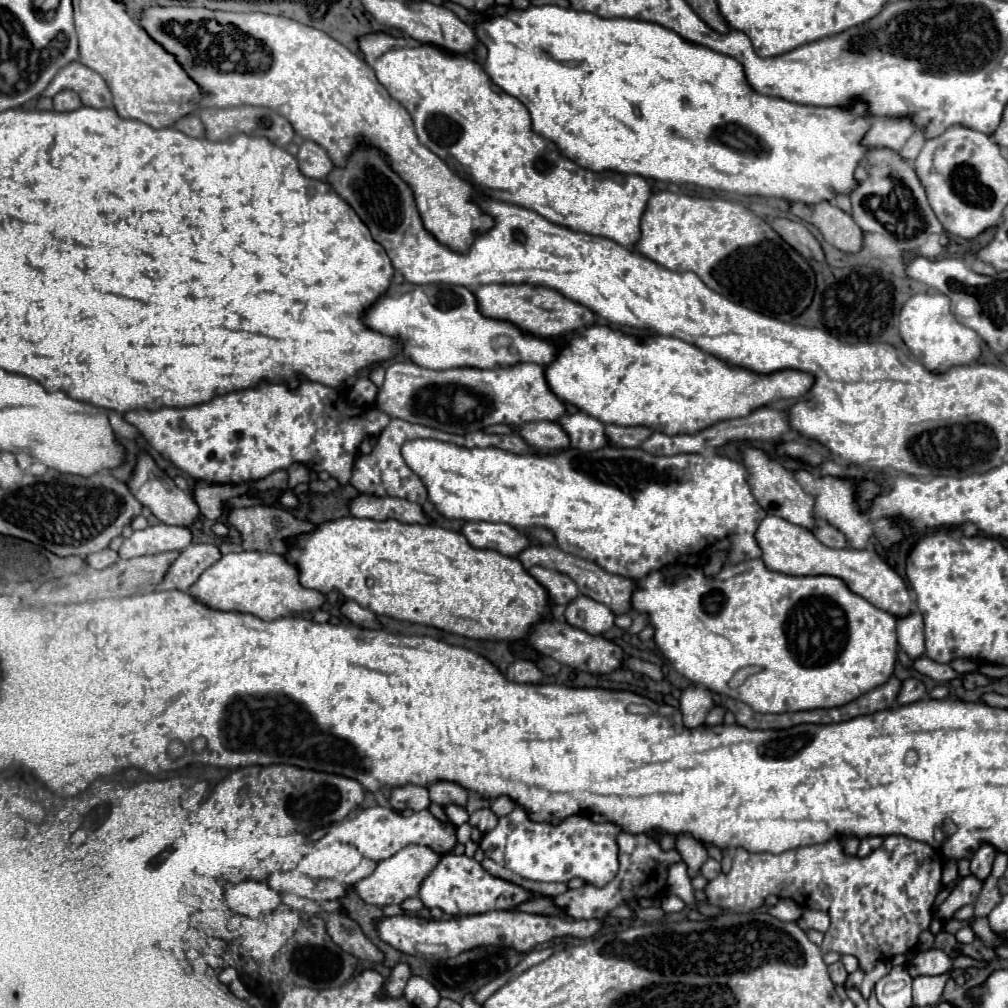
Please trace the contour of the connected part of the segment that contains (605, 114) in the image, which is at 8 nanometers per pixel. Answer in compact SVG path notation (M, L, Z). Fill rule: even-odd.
M528 6L524 10L508 8L504 14L482 18L472 24L472 30L488 48L488 56L484 60L484 72L490 80L500 86L508 96L518 98L530 112L532 130L548 140L552 140L570 160L578 166L594 170L594 172L618 172L618 174L638 174L644 178L666 180L674 184L698 184L702 188L734 192L742 196L768 196L768 198L784 198L790 202L804 202L804 204L818 204L822 200L834 200L838 192L850 194L856 186L854 168L866 154L866 148L860 144L862 136L868 132L872 118L866 116L866 106L862 102L854 104L850 110L844 108L818 108L818 106L802 106L782 98L772 98L758 94L750 88L744 78L742 64L730 56L714 52L706 46L692 44L684 40L674 30L668 30L654 22L644 20L630 20L630 18L600 18L592 12L578 12L572 8L560 6Z

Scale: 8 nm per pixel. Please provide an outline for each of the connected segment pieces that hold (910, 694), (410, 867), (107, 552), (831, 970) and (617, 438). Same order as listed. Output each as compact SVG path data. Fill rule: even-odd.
M908 678L902 682L900 694L898 694L898 704L912 704L926 698L926 688L920 680L916 678Z
M406 846L392 858L378 862L374 874L370 874L368 878L356 884L356 892L364 902L374 904L374 906L400 904L404 898L412 898L418 894L422 880L430 874L430 870L438 864L438 860L440 860L440 854L436 854L428 846Z
M104 548L102 552L94 552L94 554L90 554L90 556L84 558L86 566L88 566L88 568L96 568L96 570L114 564L116 560L120 560L120 556L118 556L118 552L110 550L110 548Z
M836 962L836 964L828 966L828 974L830 974L832 982L838 984L838 986L844 986L844 982L846 982L846 978L848 978L848 972L846 972L846 968L842 966L842 962Z
M606 424L604 428L608 446L614 448L638 448L650 434L650 428L644 426L616 426L616 424Z

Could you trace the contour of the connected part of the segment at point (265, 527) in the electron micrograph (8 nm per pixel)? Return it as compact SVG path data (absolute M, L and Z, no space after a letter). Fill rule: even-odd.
M252 504L246 508L232 508L228 512L228 524L240 532L244 550L258 550L258 552L272 552L272 554L286 554L288 552L286 540L290 536L310 532L314 528L314 524L292 516L286 508L264 506L264 504Z

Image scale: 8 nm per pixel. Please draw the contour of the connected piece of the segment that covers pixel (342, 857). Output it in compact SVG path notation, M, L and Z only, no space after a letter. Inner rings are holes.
M330 844L318 848L298 862L298 870L310 878L342 878L354 870L362 860L362 854L350 844Z

